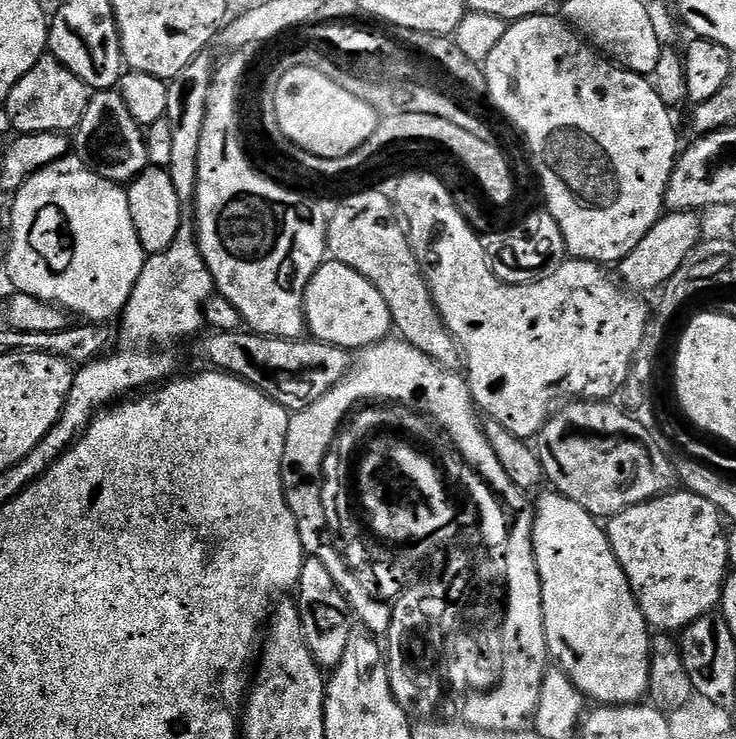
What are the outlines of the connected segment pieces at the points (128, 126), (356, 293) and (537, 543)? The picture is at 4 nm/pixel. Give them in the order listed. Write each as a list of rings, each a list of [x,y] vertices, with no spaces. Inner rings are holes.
[[[96,90],[91,93],[86,114],[74,130],[74,152],[94,174],[113,184],[127,185],[149,167],[145,129],[126,110],[119,91]],[[76,136],[76,140],[75,140]]]
[[[334,259],[321,264],[310,278],[304,295],[304,319],[307,331],[315,339],[349,350],[359,350],[389,339],[394,328],[386,298],[382,298],[379,290],[362,278],[362,274]]]
[[[547,490],[534,500],[534,515],[532,517],[532,545],[534,546],[534,558],[538,566],[538,574],[542,582],[542,614],[546,626],[546,642],[548,643],[549,657],[560,667],[574,682],[574,686],[583,692],[589,701],[600,706],[619,706],[622,704],[634,704],[643,701],[648,696],[648,683],[650,682],[650,653],[652,653],[652,636],[647,620],[644,619],[642,610],[638,606],[636,596],[632,592],[630,582],[614,554],[614,550],[608,541],[608,533],[602,527],[601,521],[590,515],[578,502],[570,502],[560,492]]]

